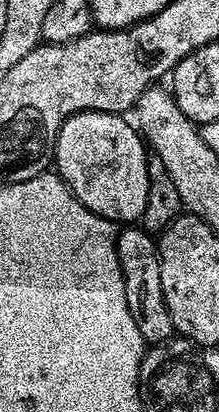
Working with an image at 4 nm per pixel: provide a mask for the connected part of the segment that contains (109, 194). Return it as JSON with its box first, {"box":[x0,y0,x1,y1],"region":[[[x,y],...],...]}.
{"box":[52,112,148,225],"region":[[[78,112],[64,122],[57,135],[57,143],[52,154],[52,161],[58,176],[69,187],[80,203],[88,207],[98,217],[128,225],[141,220],[144,207],[147,206],[148,147],[141,132],[125,116],[110,112]]]}

